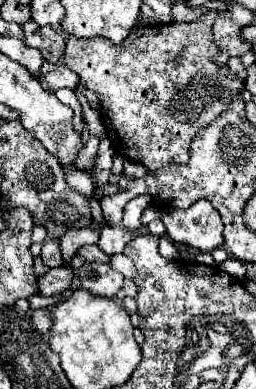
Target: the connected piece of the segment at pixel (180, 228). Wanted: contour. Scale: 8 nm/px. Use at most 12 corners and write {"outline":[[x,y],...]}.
{"outline":[[209,201],[165,209],[175,243],[213,251],[223,221]]}

